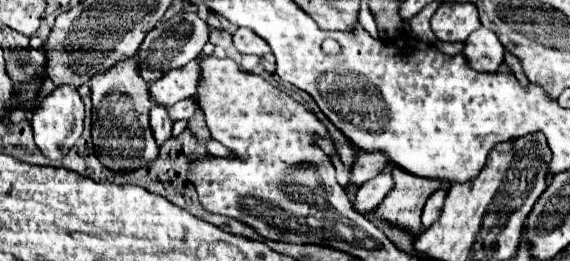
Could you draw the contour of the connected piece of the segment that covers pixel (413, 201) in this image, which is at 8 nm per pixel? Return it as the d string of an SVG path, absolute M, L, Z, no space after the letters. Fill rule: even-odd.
M393 166L393 190L377 206L375 218L407 230L409 234L421 234L421 210L427 198L441 188L437 180L425 180L403 172Z

